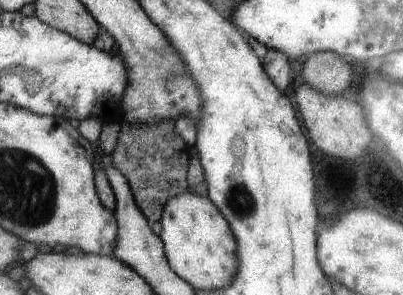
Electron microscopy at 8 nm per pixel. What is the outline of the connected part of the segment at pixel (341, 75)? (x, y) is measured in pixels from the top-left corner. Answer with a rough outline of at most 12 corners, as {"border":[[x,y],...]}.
{"border":[[316,52],[303,64],[303,84],[345,95],[350,59]]}

